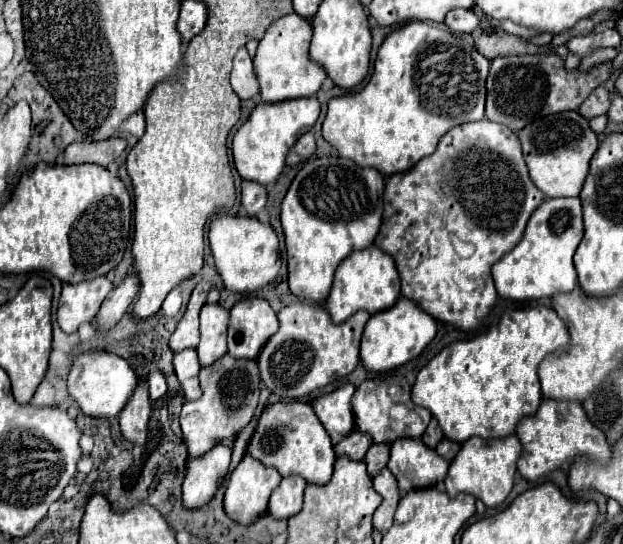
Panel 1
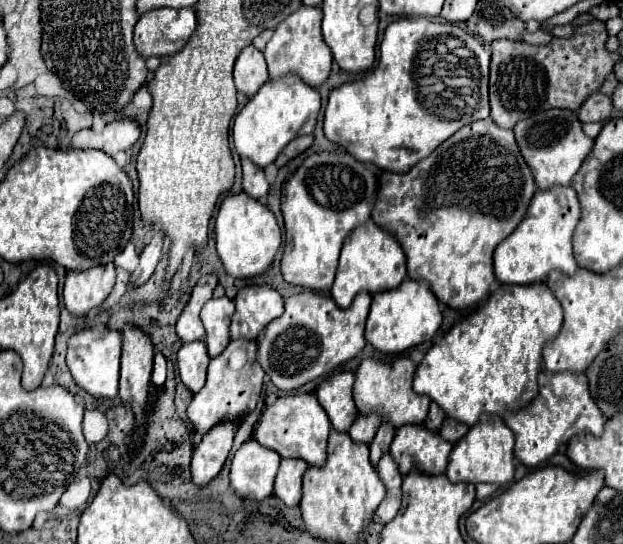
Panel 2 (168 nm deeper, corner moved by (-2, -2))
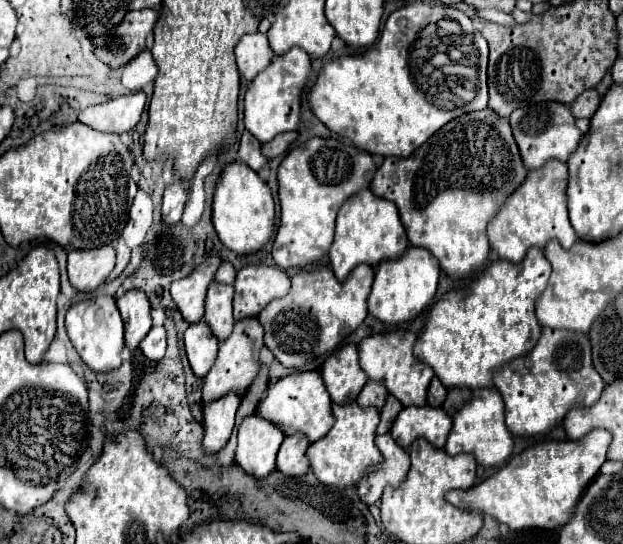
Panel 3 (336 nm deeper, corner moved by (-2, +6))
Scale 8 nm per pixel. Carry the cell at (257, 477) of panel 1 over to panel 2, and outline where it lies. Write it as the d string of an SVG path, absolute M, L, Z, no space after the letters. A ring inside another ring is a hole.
M257 439L245 441L231 461L231 485L245 499L265 499L273 493L273 481L281 457L273 449L263 447Z

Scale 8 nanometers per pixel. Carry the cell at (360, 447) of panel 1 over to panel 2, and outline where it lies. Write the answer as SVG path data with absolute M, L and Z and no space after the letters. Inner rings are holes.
M359 413L355 423L349 429L349 435L357 443L371 443L379 425L381 425L381 417L377 413L369 413L369 415Z

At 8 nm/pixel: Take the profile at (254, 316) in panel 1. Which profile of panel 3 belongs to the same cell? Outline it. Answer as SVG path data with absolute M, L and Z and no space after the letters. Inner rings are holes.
M247 265L237 273L233 317L241 321L245 317L257 317L269 301L285 297L289 293L289 277L283 269L269 265Z

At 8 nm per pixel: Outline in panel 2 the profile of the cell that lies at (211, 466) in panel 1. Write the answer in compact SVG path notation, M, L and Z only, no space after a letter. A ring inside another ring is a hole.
M221 421L211 427L191 457L191 475L195 485L207 485L223 467L235 435L233 421Z

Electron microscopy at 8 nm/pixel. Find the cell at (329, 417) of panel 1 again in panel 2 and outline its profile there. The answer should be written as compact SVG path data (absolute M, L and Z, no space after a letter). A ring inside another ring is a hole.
M341 371L327 377L317 389L319 403L327 411L335 431L349 431L351 423L357 417L357 407L353 401L351 387L353 387L353 373Z

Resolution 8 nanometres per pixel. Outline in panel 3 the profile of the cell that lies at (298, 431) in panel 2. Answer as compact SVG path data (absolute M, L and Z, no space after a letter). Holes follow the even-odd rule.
M305 371L295 373L289 377L283 377L269 385L265 397L261 399L257 413L271 421L275 427L283 431L283 435L295 435L301 433L309 439L309 443L319 441L333 425L333 411L331 411L331 397L323 385L323 379L317 371Z

